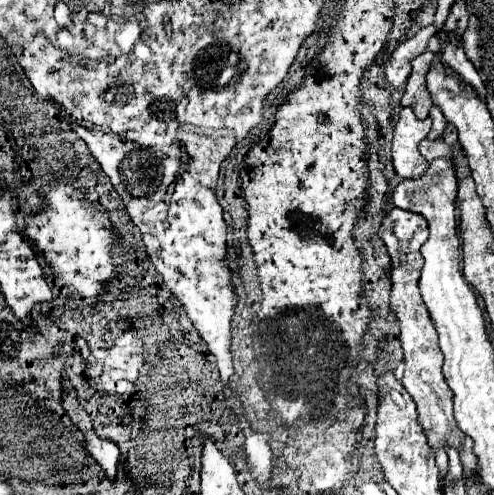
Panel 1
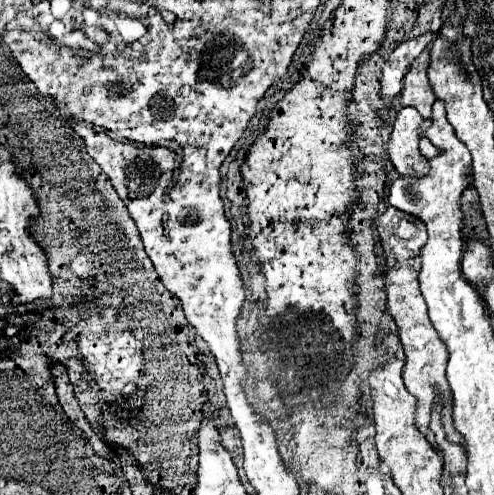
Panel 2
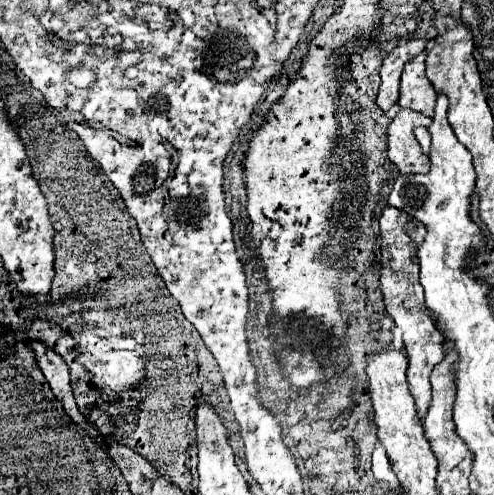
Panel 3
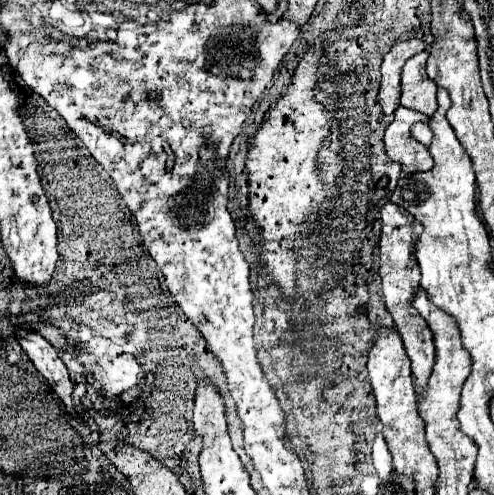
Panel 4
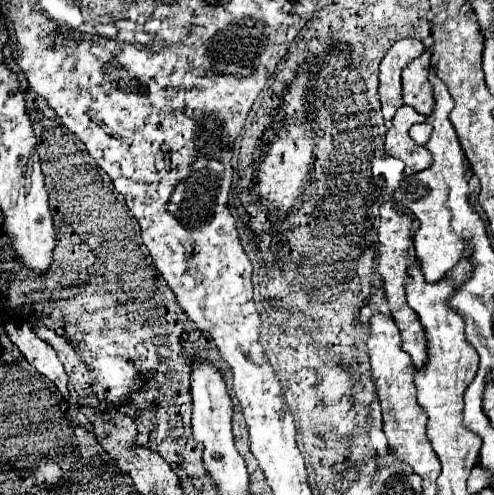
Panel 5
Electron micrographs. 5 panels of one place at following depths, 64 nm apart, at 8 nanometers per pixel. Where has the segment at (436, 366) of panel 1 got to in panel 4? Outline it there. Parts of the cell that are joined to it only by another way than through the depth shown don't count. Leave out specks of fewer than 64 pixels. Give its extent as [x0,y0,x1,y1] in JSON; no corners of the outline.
[380,202,436,394]

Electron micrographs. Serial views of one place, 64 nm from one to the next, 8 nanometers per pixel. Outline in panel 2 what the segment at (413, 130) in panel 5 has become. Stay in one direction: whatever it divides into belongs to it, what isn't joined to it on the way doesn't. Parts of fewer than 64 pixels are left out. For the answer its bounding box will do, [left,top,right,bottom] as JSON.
[419,134,440,160]

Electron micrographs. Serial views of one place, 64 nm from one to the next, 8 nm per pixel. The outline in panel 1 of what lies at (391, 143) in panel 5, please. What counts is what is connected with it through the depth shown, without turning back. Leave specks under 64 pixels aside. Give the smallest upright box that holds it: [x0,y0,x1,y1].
[392,108,430,178]

